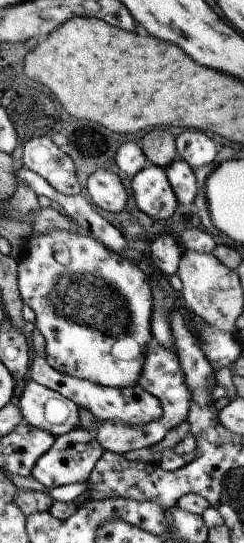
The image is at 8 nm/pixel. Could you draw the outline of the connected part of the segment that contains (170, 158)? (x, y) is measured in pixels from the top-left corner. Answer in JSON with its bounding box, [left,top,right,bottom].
[140,129,178,168]

